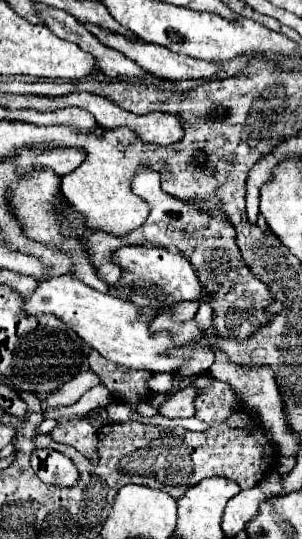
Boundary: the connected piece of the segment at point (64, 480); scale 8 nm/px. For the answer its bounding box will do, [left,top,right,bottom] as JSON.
[32,450,80,486]

